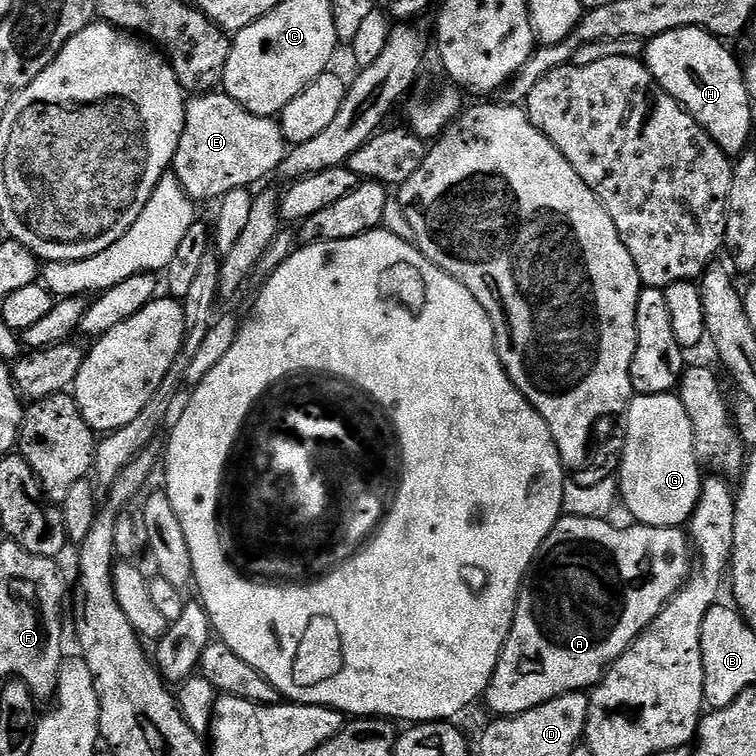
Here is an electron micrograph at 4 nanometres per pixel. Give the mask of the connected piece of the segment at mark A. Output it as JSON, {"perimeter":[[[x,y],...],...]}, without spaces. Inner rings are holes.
{"perimeter":[[[565,515],[550,530],[524,577],[512,629],[482,697],[493,717],[517,716],[562,694],[595,688],[613,662],[648,629],[672,595],[688,581],[692,552],[684,528],[655,528],[637,523],[631,527],[615,528],[607,519]]]}

